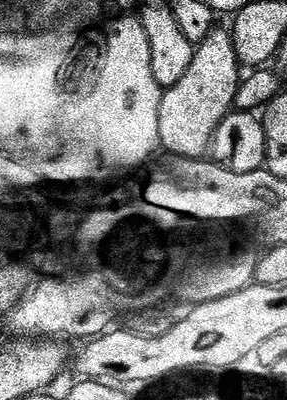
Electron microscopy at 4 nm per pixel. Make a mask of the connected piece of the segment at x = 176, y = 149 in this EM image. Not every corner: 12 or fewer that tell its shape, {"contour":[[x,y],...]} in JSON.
{"contour":[[211,29],[163,90],[160,146],[206,158],[235,109],[241,66]]}

